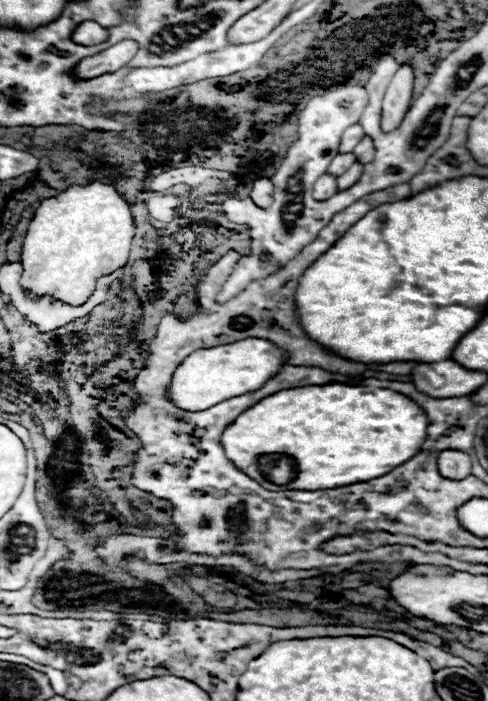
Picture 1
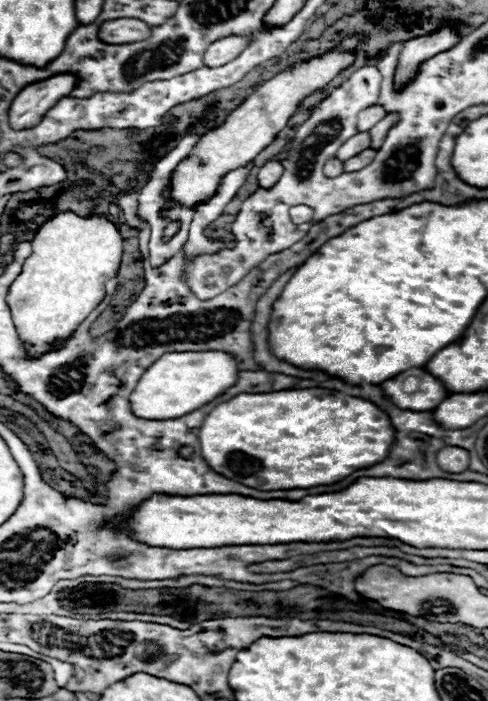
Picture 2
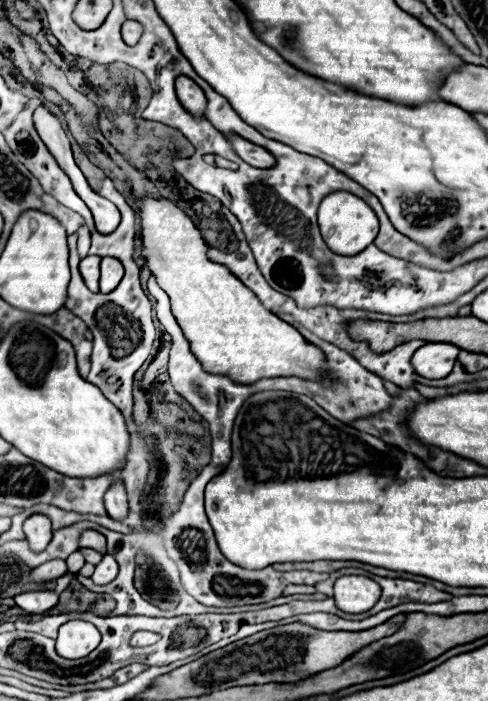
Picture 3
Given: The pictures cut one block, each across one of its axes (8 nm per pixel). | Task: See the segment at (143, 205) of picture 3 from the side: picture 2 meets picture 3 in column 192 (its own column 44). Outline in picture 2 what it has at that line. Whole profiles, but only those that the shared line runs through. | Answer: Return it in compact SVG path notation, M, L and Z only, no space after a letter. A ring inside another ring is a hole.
M72 212L58 214L42 224L32 240L32 256L24 262L20 276L8 288L8 308L16 326L18 338L24 342L26 354L38 358L54 348L56 340L68 340L88 314L102 302L106 282L116 276L122 258L122 236L106 218L80 218Z

